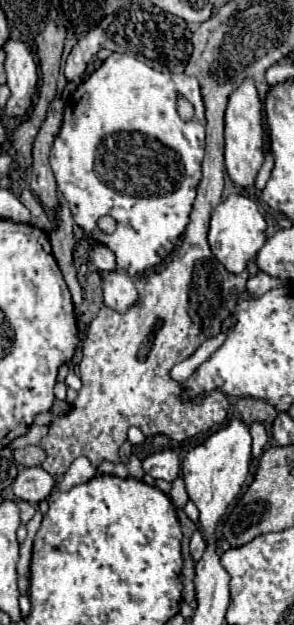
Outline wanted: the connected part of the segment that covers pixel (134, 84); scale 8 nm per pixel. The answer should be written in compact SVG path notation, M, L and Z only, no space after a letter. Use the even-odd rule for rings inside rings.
M111 53L111 57L107 57L103 65L71 93L65 105L61 131L51 149L51 169L75 223L87 235L107 245L115 253L117 265L131 277L159 265L185 233L201 181L205 130L205 107L195 77L185 73L161 73L129 55ZM177 93L185 95L195 107L193 121L183 123L179 119L175 105ZM103 215L111 215L117 221L115 233L107 235L97 227L97 219Z

